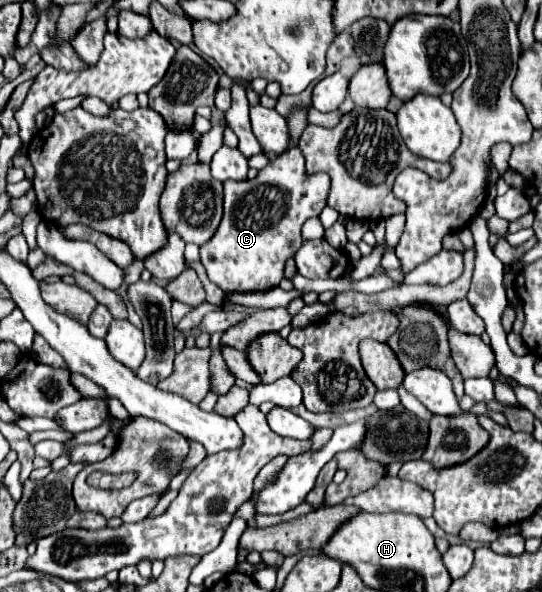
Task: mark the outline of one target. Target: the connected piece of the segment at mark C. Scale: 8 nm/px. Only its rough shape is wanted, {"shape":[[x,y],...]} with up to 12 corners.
{"shape":[[300,148],[226,180],[200,246],[226,294],[276,288],[326,206]]}

